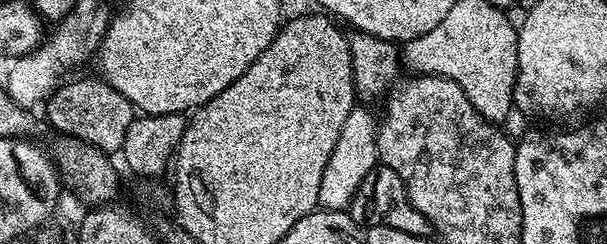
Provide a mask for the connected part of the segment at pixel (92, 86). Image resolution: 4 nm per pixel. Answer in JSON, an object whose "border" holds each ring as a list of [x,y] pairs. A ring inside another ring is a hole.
{"border":[[[92,76],[59,84],[44,102],[45,117],[57,128],[58,134],[86,141],[106,155],[120,154],[127,139],[127,127],[131,127],[135,116],[133,104],[100,76]]]}

